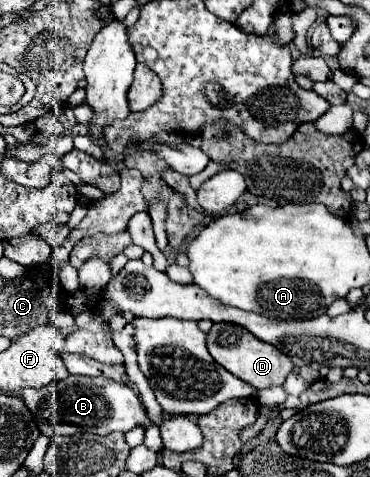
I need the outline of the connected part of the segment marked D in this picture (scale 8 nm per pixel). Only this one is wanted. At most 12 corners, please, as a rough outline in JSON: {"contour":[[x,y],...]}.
{"contour":[[215,323],[207,347],[257,391],[283,385],[293,363],[245,327]]}

